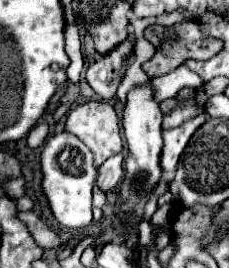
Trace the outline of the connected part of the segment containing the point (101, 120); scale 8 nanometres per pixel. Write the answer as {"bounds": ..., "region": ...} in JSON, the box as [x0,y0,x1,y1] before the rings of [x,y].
{"bounds":[64,99,122,169],"region":[[[92,99],[76,105],[66,115],[64,131],[84,139],[86,147],[94,155],[96,169],[108,157],[122,151],[122,135],[118,125],[118,115],[108,101]]]}

